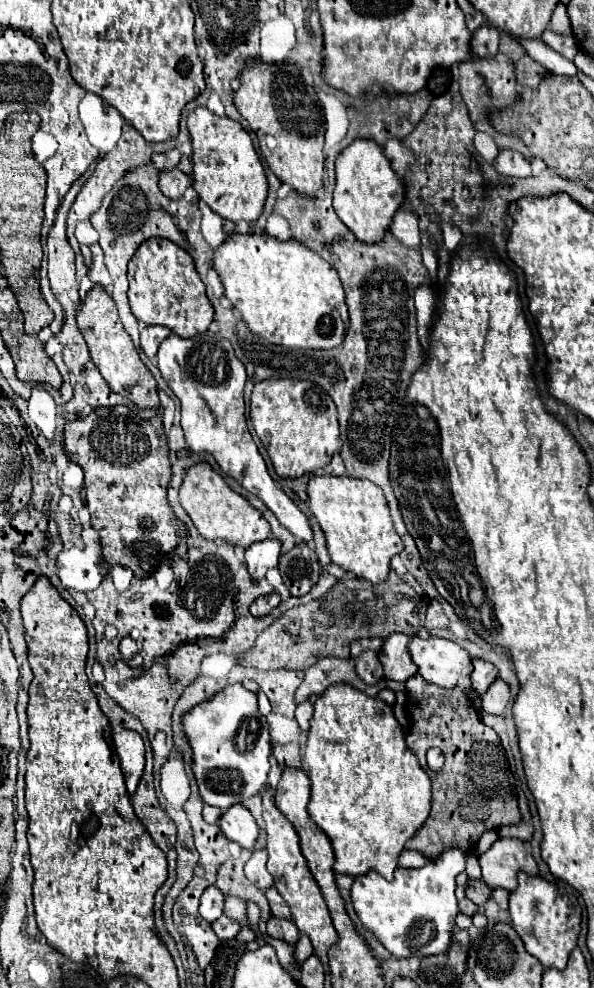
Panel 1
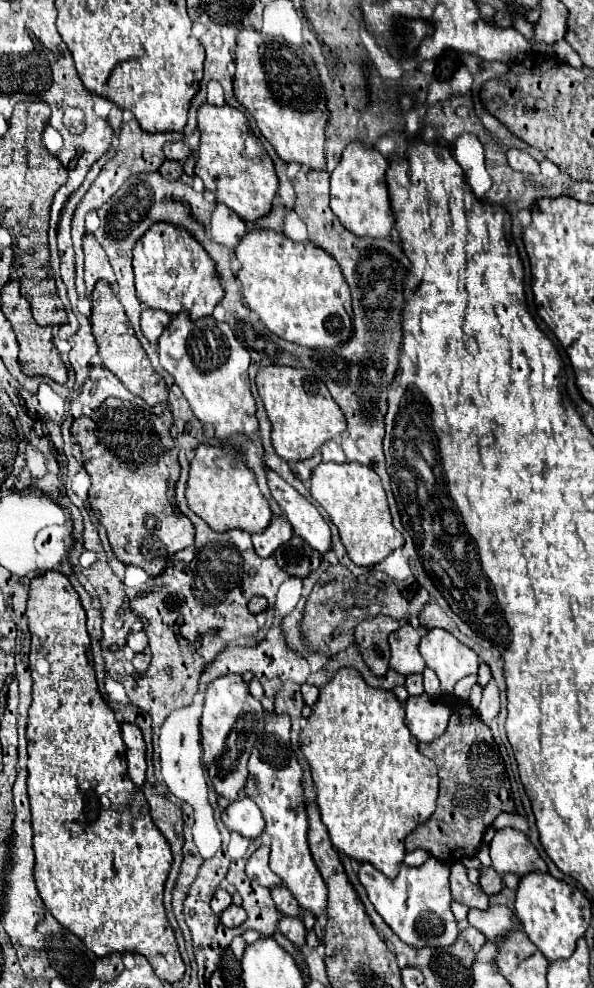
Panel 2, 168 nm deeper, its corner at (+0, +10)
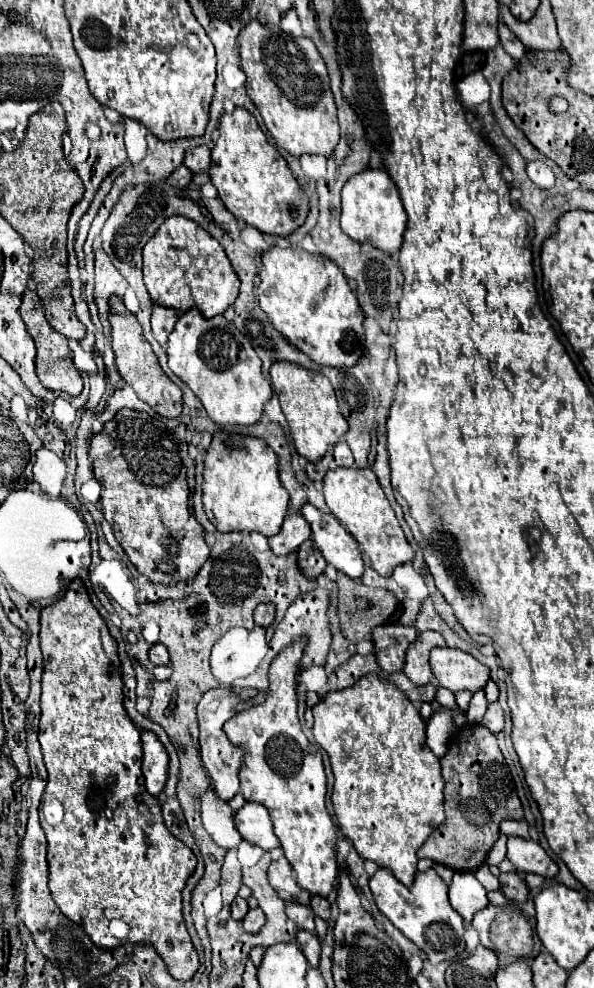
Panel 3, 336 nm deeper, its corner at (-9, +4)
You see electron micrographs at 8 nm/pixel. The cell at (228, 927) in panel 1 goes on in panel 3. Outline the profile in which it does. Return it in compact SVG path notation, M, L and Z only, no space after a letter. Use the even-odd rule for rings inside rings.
M253 908L253 910L249 910L249 912L245 914L245 918L241 920L243 930L249 932L249 934L257 934L257 932L261 930L263 924L265 924L265 914L263 914L261 908Z

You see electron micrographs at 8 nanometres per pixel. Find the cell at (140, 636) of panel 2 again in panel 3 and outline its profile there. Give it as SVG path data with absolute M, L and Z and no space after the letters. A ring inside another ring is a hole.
M161 642L153 644L153 646L149 648L149 660L151 660L153 664L167 664L167 662L169 662L167 648L165 648Z

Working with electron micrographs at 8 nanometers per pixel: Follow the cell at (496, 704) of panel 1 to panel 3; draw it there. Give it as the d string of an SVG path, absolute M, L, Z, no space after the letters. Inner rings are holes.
M499 702L489 704L489 710L483 718L483 726L487 726L493 734L501 732L501 728L503 728L503 708L499 706Z

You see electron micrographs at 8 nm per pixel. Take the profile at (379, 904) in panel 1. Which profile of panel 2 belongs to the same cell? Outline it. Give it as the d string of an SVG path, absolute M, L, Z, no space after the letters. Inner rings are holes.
M428 858L426 864L422 864L420 868L402 864L400 874L394 880L390 880L378 868L366 862L358 870L358 878L366 888L368 898L374 904L376 912L400 936L402 942L414 948L426 948L426 946L442 948L456 942L458 928L456 928L456 918L450 910L452 894L450 894L450 880L448 880L450 878L448 864L438 862L436 858Z

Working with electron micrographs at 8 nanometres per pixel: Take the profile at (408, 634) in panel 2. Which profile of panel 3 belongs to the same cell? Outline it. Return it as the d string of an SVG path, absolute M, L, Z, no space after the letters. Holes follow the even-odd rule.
M419 632L417 640L407 648L403 672L413 684L427 684L433 680L433 672L429 668L429 652L435 646L447 646L439 632Z

